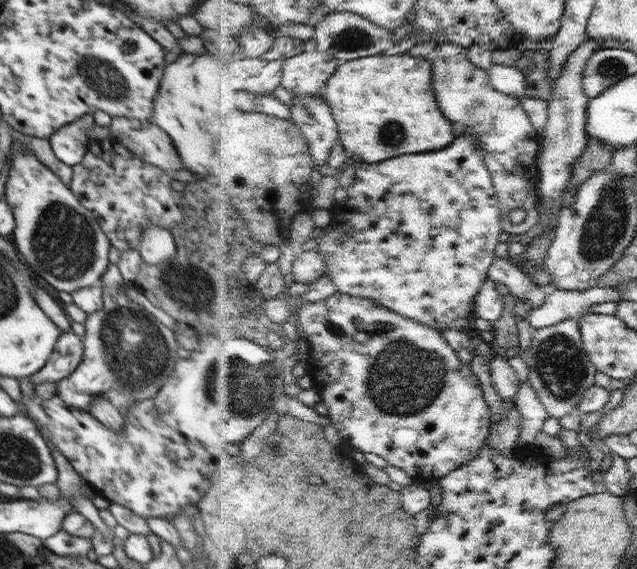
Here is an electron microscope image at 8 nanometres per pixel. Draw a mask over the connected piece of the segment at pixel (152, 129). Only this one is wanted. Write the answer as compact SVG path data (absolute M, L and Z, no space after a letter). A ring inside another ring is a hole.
M112 116L111 135L140 160L167 173L184 169L172 138L160 126L146 120Z

